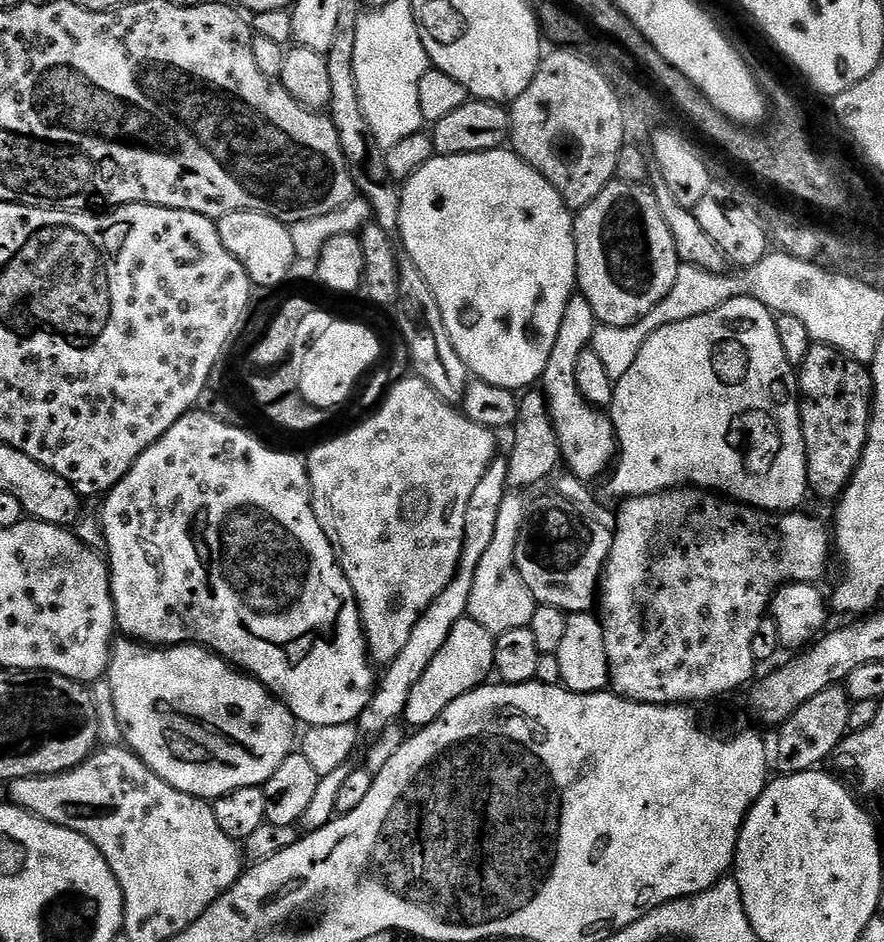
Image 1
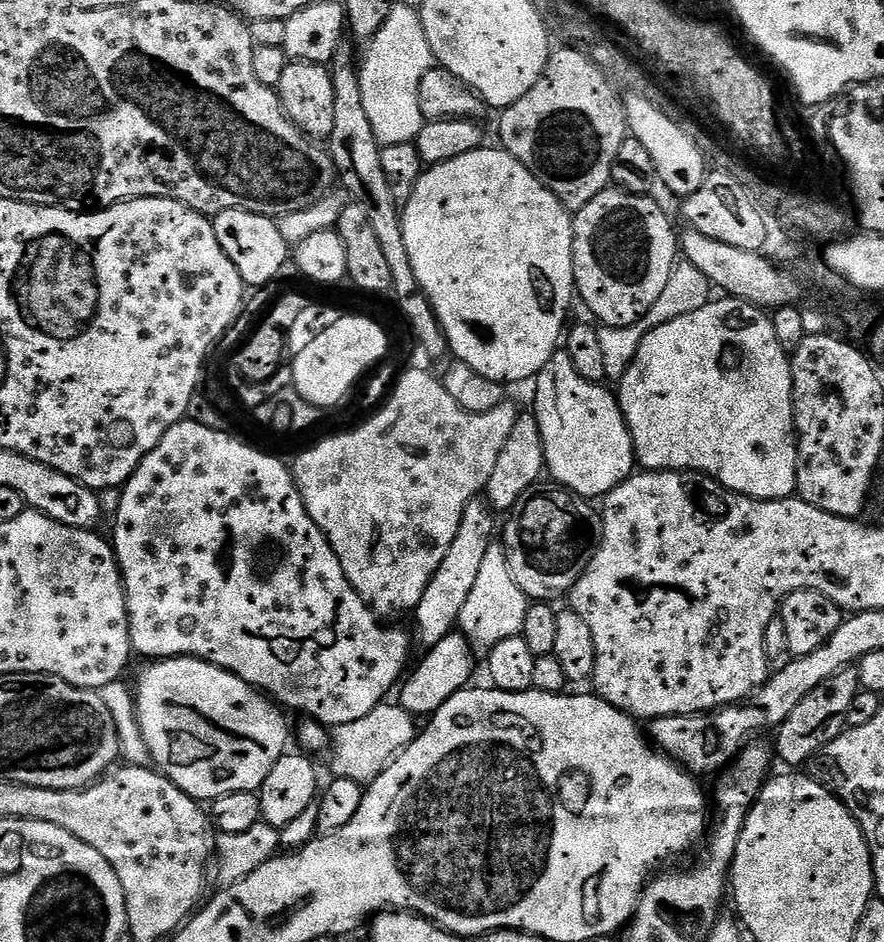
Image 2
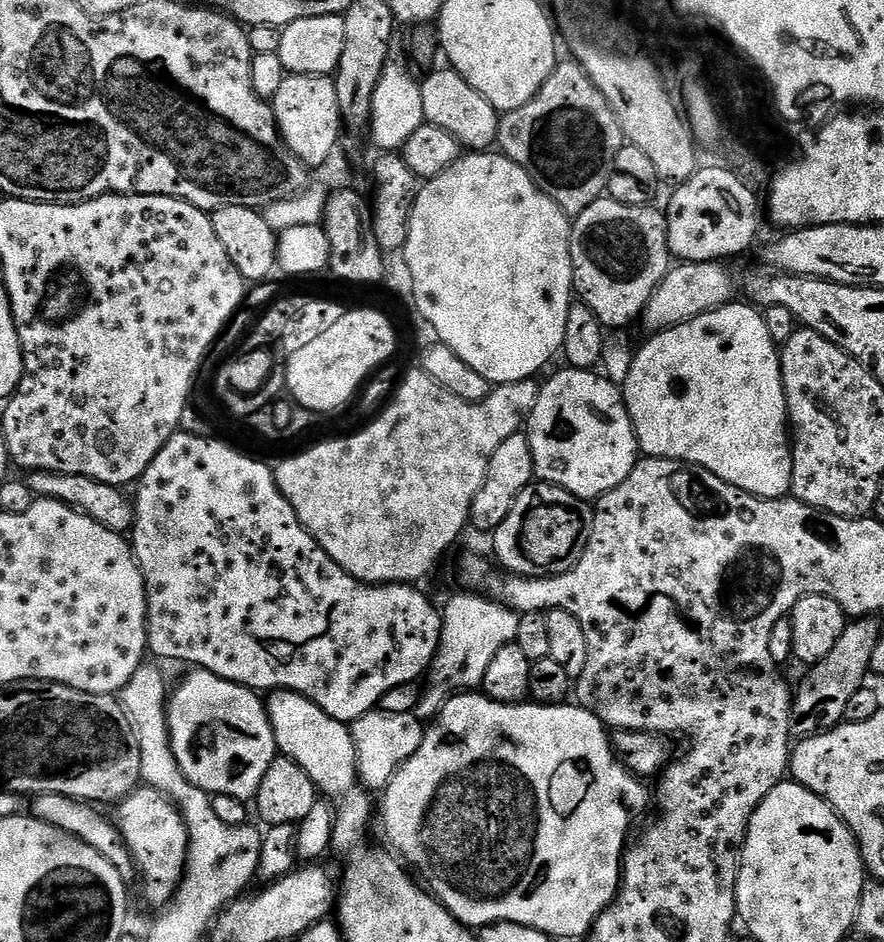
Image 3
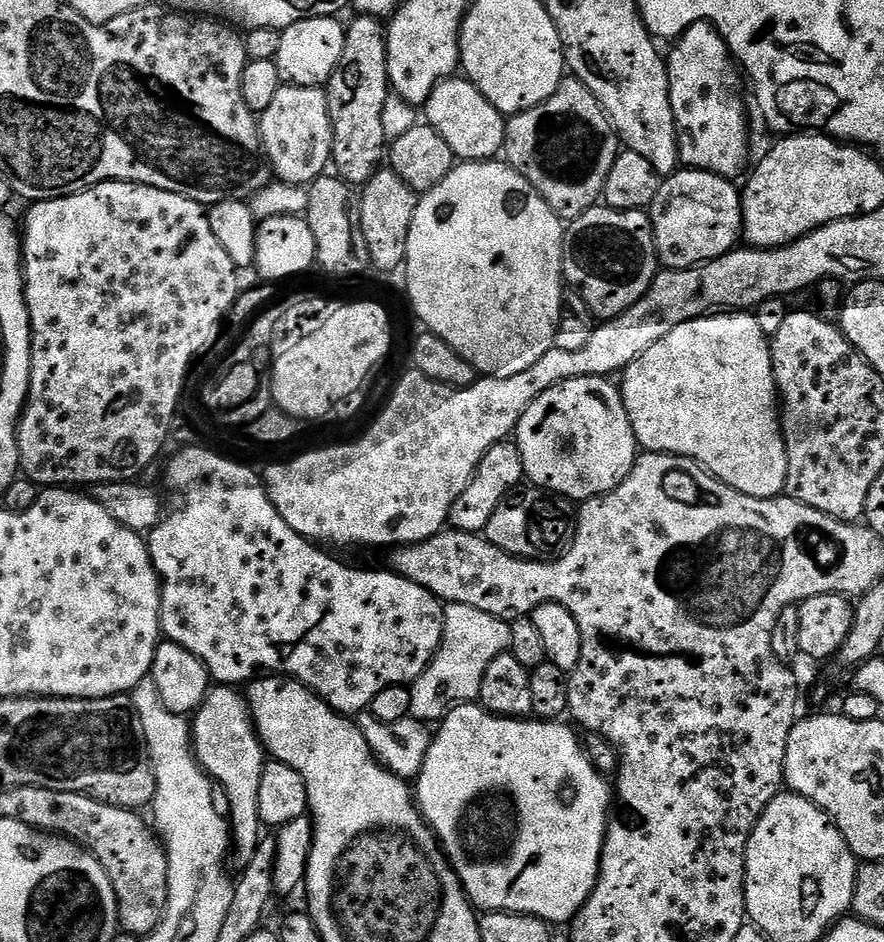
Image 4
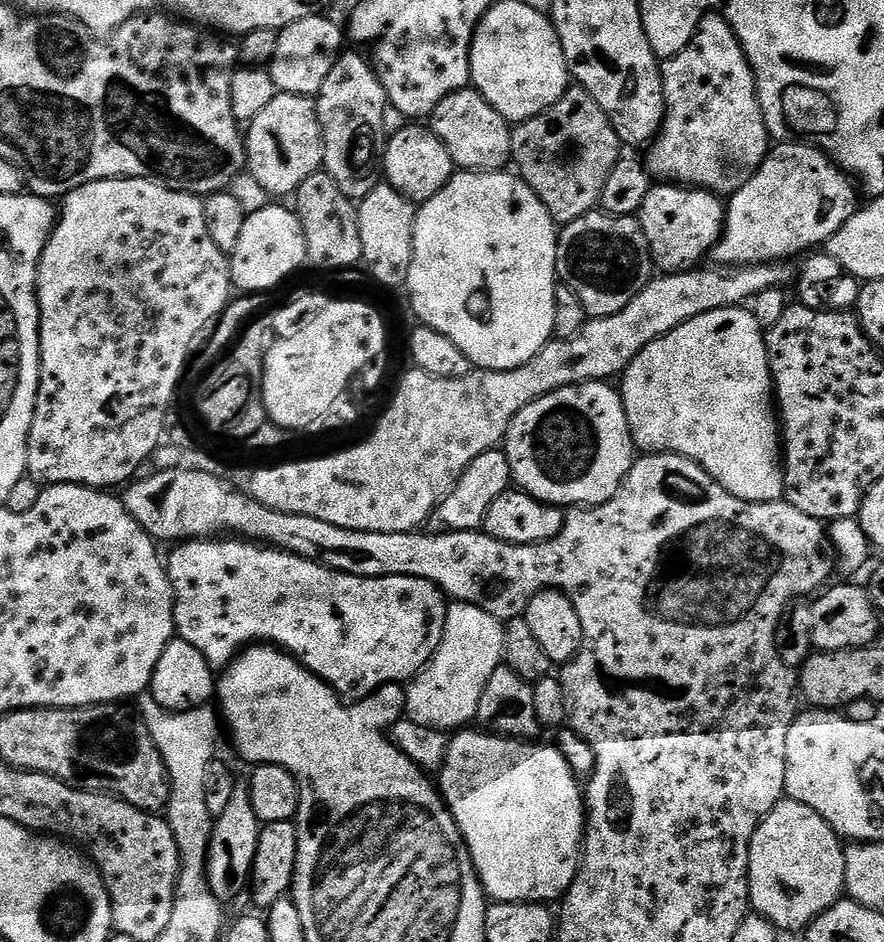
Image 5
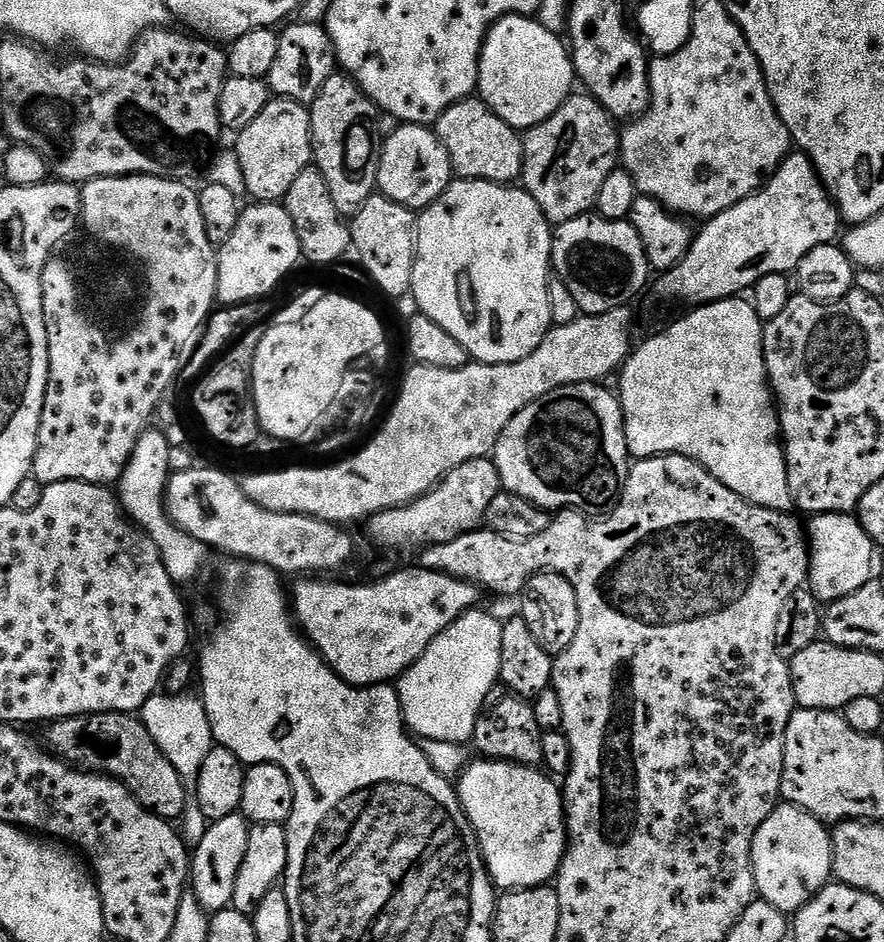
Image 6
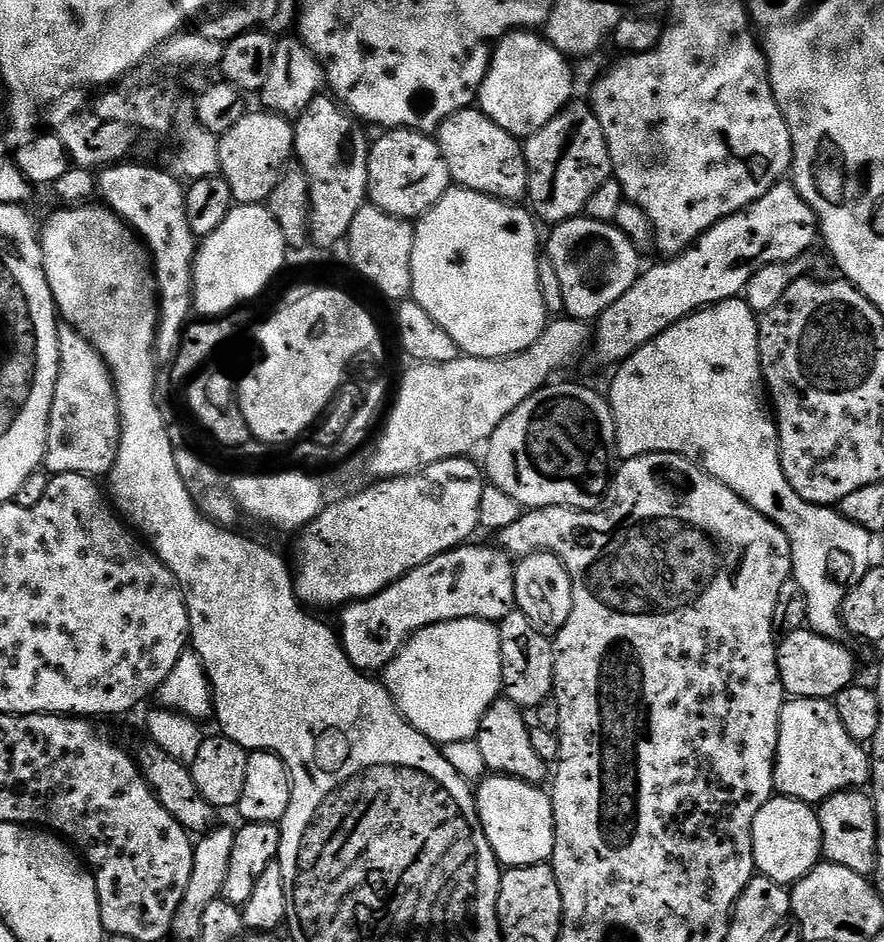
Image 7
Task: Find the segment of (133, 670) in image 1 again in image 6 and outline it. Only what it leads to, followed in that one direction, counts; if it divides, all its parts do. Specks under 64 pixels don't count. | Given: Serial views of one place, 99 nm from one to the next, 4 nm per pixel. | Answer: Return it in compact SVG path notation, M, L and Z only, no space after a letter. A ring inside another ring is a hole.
M240 814L211 821L202 842L194 846L190 856L190 892L209 914L220 912L232 903L238 870L242 858L246 858L249 827L249 821Z

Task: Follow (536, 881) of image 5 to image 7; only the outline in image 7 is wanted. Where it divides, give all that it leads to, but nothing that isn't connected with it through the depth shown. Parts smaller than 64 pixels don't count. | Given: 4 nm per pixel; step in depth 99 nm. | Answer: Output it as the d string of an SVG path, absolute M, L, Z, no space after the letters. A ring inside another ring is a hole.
M495 774L479 781L475 789L480 825L497 860L505 869L523 869L551 861L554 850L554 810L551 795L542 791L541 787Z

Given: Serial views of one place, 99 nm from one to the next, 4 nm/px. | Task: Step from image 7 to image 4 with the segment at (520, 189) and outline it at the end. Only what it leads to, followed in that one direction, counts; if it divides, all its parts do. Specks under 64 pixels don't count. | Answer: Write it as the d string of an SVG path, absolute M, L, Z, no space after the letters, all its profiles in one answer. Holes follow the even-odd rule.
M466 78L444 80L422 106L422 116L450 146L453 157L460 162L497 159L503 153L506 138L506 117Z

